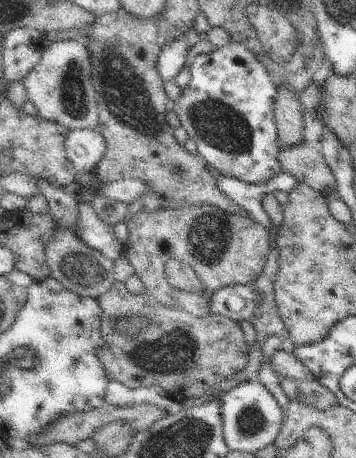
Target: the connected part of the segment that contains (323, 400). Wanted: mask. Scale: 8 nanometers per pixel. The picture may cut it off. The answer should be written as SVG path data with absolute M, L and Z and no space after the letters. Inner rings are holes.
M280 378L282 389L289 401L301 401L303 405L323 411L337 404L337 397L317 380L303 381L291 378Z

